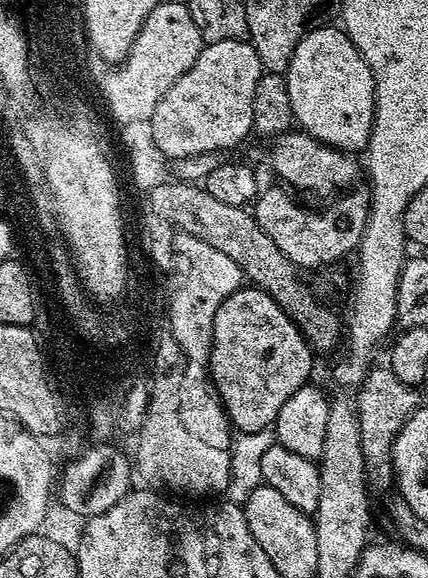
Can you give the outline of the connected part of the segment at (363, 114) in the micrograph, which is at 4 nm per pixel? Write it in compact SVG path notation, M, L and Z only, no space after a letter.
M324 26L307 32L297 42L285 75L294 123L302 131L340 152L359 154L366 149L375 124L375 83L365 58L342 27Z

